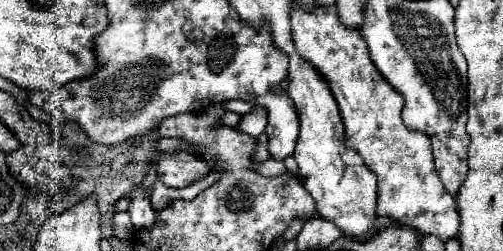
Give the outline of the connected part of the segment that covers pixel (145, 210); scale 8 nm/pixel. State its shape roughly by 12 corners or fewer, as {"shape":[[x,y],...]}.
{"shape":[[138,188],[130,194],[128,214],[134,230],[150,230],[156,212],[148,194]]}

